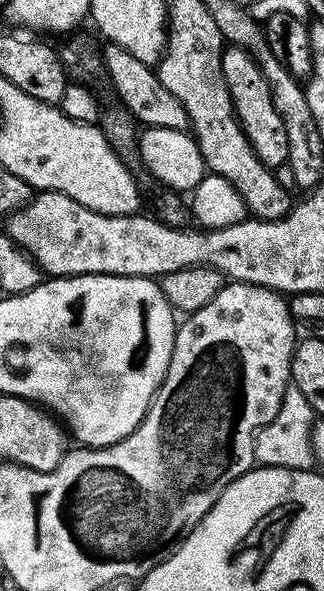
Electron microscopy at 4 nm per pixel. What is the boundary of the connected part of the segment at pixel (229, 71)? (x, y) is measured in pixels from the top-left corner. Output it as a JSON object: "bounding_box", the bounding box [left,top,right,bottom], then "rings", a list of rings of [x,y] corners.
{"bounding_box":[223,47,289,171],"rings":[[[227,47],[223,51],[223,74],[239,125],[245,131],[261,163],[265,163],[272,171],[278,170],[278,165],[286,166],[289,139],[285,139],[285,123],[281,123],[281,115],[277,115],[277,107],[273,107],[273,95],[259,62],[246,49]]]}

